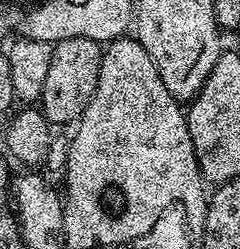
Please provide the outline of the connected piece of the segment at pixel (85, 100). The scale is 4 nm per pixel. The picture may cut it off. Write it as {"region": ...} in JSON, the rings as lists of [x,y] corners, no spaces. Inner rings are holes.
{"region":[[[84,37],[54,42],[49,59],[49,71],[45,78],[45,91],[41,98],[43,116],[52,126],[70,126],[78,122],[85,107],[89,107],[97,91],[97,79],[101,75],[103,50],[104,46],[100,42]]]}

